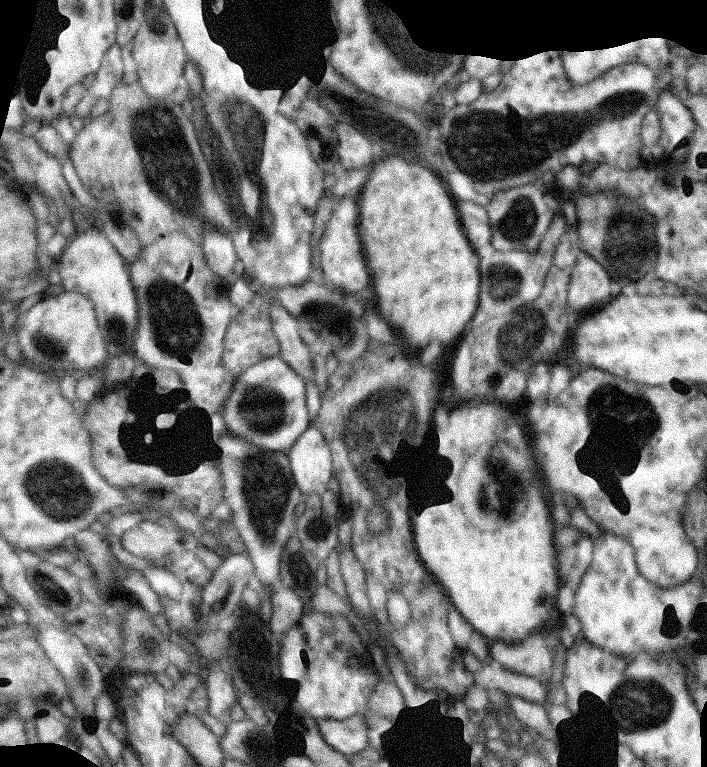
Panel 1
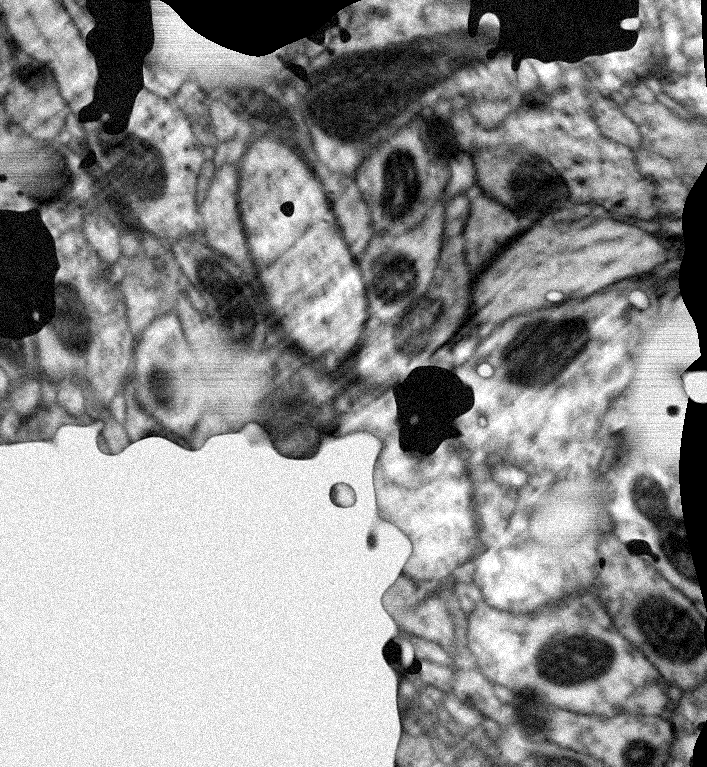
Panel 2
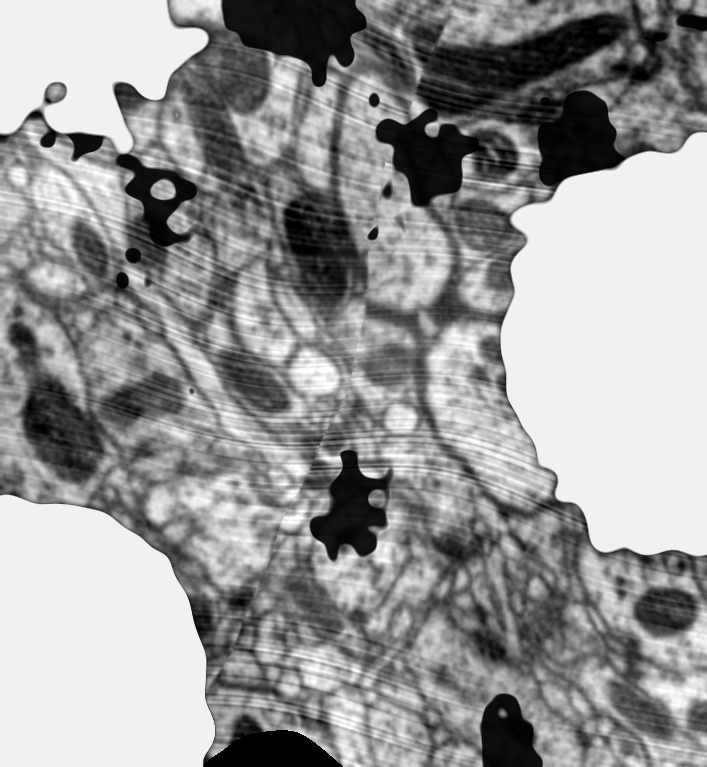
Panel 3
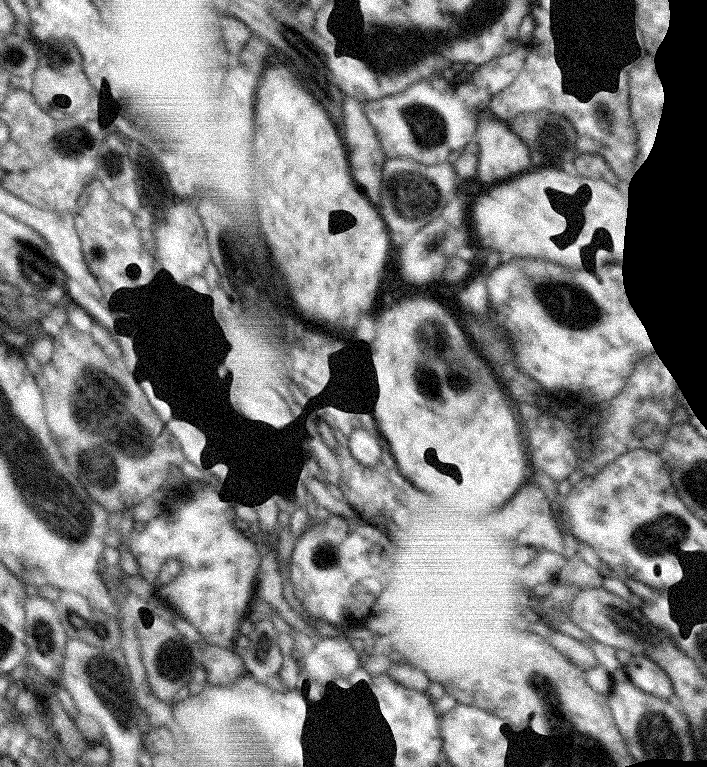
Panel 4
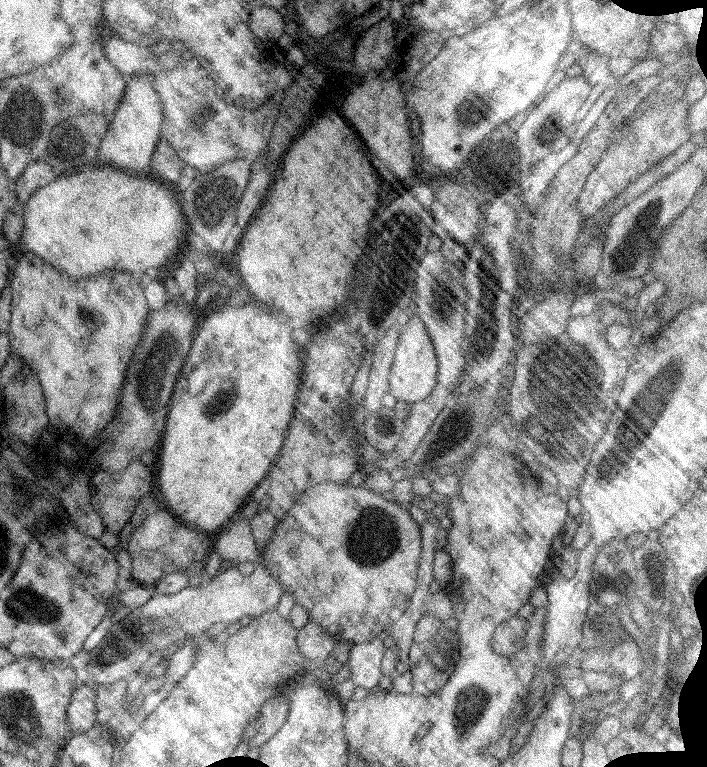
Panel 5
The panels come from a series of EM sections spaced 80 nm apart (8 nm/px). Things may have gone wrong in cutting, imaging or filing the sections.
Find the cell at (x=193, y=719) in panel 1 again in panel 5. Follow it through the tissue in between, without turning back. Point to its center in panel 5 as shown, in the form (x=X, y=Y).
(x=510, y=637)

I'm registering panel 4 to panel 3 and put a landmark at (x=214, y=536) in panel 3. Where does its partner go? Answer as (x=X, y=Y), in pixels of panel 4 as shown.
(x=199, y=577)

